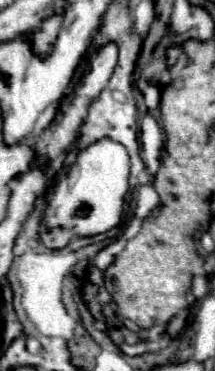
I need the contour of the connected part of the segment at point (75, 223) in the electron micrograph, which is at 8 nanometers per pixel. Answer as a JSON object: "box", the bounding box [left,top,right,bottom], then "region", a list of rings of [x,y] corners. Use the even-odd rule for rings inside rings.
{"box":[40,139,128,249],"region":[[[100,139],[80,151],[72,161],[68,173],[60,179],[54,197],[52,201],[48,201],[48,207],[44,211],[40,239],[46,243],[46,247],[60,249],[66,247],[74,235],[96,235],[118,225],[124,195],[128,191],[128,173],[128,153],[124,145],[112,139]]]}

